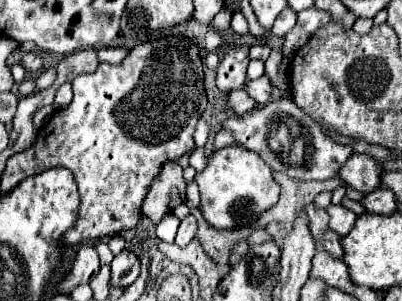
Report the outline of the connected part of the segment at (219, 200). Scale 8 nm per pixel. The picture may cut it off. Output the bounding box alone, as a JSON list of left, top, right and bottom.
[195,146,279,228]

